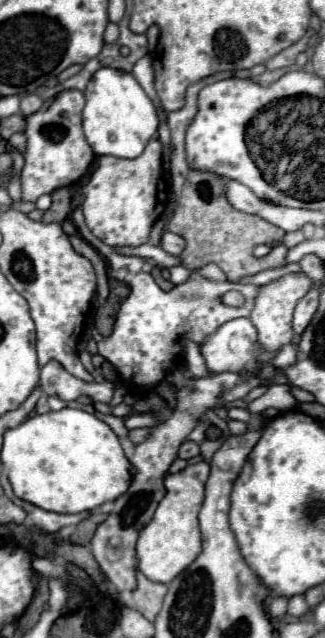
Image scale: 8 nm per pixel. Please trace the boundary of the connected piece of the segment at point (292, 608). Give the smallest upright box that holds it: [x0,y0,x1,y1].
[288,595,308,619]

